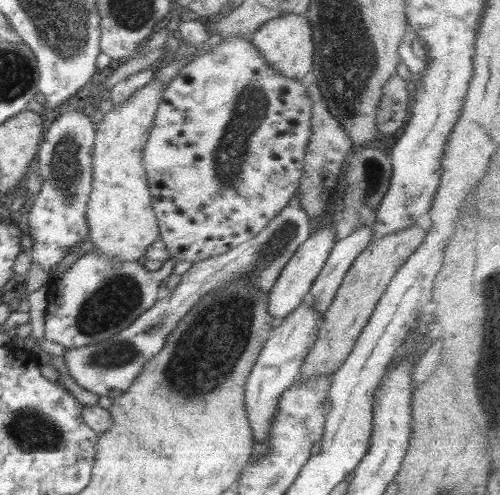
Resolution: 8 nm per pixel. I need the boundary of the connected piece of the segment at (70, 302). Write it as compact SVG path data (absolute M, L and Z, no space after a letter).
M94 248L84 253L66 271L57 275L52 273L52 280L48 280L46 284L48 300L43 338L64 346L68 354L71 350L110 340L112 336L131 326L132 322L136 321L136 318L140 317L145 310L154 306L158 300L160 283L173 274L174 265L175 260L168 258L158 270L149 271L138 261L122 262L102 258Z

